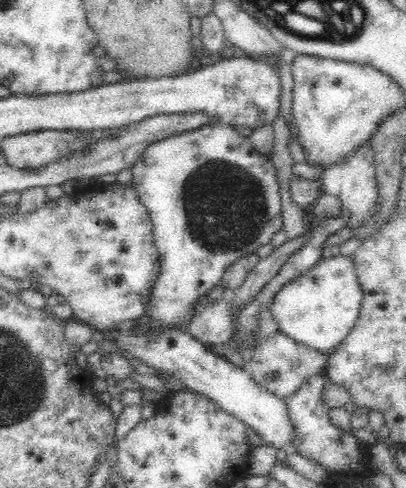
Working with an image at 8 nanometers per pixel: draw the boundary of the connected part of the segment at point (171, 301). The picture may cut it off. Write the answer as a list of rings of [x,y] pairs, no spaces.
[[[208,123],[207,125],[201,126],[200,128],[197,128],[196,130],[191,131],[182,131],[181,134],[177,135],[170,135],[169,138],[165,139],[159,139],[157,142],[150,143],[149,146],[145,148],[145,151],[142,152],[142,154],[139,156],[137,162],[133,164],[132,167],[133,170],[133,180],[132,180],[132,187],[137,191],[138,197],[140,198],[140,201],[146,206],[148,209],[148,213],[150,214],[150,220],[152,221],[153,226],[153,235],[154,235],[154,245],[157,249],[157,257],[159,257],[160,262],[160,273],[157,276],[157,280],[153,282],[152,290],[151,290],[151,301],[148,303],[147,306],[147,313],[144,313],[148,318],[148,326],[147,330],[152,331],[162,331],[162,330],[181,330],[183,328],[184,324],[189,322],[192,319],[194,307],[197,306],[198,302],[201,302],[202,298],[206,296],[206,294],[213,290],[214,287],[216,287],[222,279],[222,276],[225,274],[225,271],[237,260],[238,258],[241,258],[242,256],[253,254],[256,252],[258,248],[261,248],[261,246],[269,244],[273,235],[275,235],[280,229],[283,227],[283,220],[282,220],[282,200],[280,197],[280,190],[279,185],[277,185],[277,179],[276,177],[276,171],[273,165],[273,162],[270,160],[270,158],[267,158],[263,154],[260,154],[255,150],[253,147],[253,144],[251,141],[249,141],[249,138],[243,138],[243,136],[240,136],[237,132],[235,132],[234,128],[231,128],[231,126],[223,126],[219,123]]]

